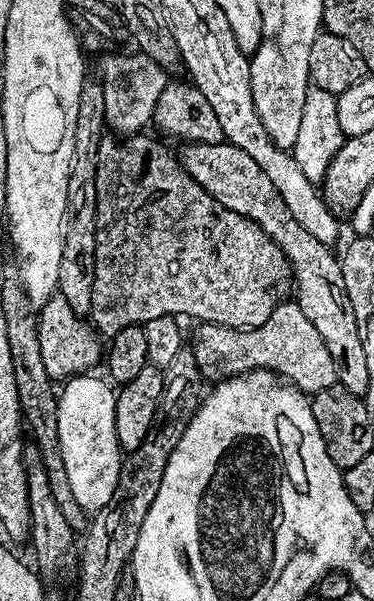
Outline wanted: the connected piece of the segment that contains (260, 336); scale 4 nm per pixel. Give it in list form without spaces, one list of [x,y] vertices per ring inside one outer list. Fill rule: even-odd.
[[[281,302],[274,314],[257,328],[227,328],[211,322],[201,323],[199,327],[194,351],[196,365],[205,381],[219,382],[265,368],[305,394],[321,392],[337,383],[334,358],[330,358],[322,334],[314,330],[314,322],[302,314],[300,305],[295,302]]]

